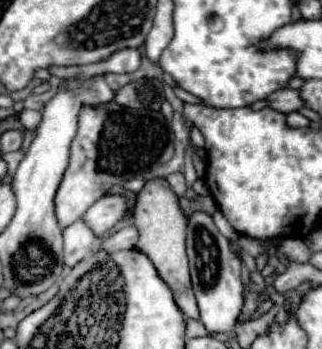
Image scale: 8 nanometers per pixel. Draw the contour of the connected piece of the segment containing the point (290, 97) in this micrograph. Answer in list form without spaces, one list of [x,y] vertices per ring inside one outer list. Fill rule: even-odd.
[[[282,89],[282,91],[276,91],[268,97],[268,103],[272,109],[276,111],[282,111],[282,113],[292,113],[292,111],[298,111],[300,107],[304,107],[304,101],[300,97],[300,91],[298,89]]]

